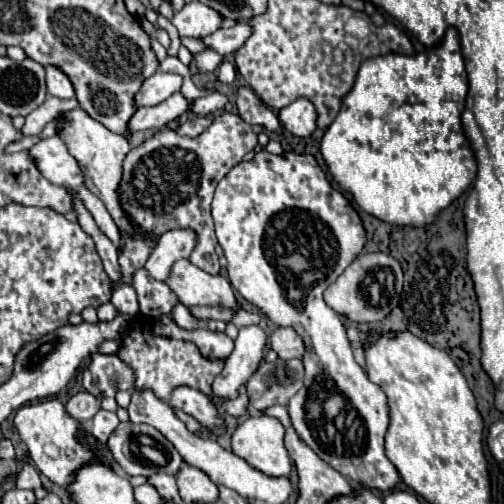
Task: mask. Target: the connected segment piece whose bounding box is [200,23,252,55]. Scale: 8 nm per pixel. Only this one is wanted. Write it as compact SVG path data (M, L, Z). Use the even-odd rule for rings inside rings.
M236 23L232 29L218 29L216 33L208 35L208 37L200 37L200 41L208 47L214 49L220 55L228 55L234 53L236 49L240 49L240 45L244 45L244 41L250 37L252 29L246 23Z

